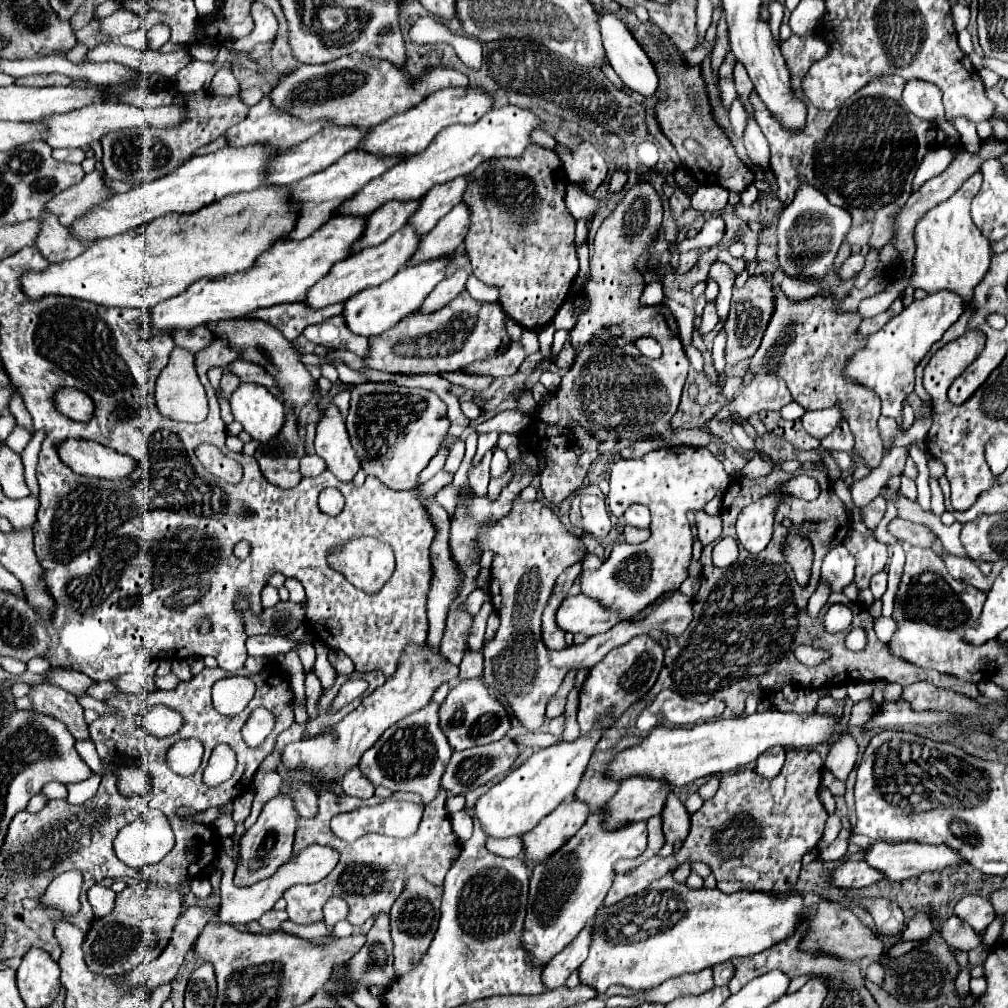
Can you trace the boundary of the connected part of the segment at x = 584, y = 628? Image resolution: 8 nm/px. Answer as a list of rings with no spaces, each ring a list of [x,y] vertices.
[[[578,594],[562,600],[556,612],[556,624],[564,632],[582,632],[586,636],[594,636],[618,624],[618,614],[610,608],[602,608],[596,600]]]

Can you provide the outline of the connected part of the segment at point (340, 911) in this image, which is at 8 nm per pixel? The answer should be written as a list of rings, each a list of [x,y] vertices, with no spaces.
[[[332,897],[324,905],[323,912],[324,922],[327,929],[330,930],[330,936],[336,938],[336,936],[332,934],[332,928],[334,928],[334,925],[338,921],[346,919],[348,914],[348,904],[341,898]]]

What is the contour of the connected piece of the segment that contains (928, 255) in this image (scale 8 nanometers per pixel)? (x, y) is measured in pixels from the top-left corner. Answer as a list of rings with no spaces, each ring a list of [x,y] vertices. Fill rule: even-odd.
[[[980,172],[970,176],[962,184],[962,188],[946,202],[932,208],[916,226],[916,252],[913,259],[914,272],[910,284],[926,290],[928,294],[950,290],[958,292],[966,300],[966,306],[974,298],[974,288],[984,280],[986,272],[990,270],[990,244],[982,236],[980,228],[972,222],[970,216],[970,202],[978,194],[980,188]],[[954,238],[954,242],[950,240]]]

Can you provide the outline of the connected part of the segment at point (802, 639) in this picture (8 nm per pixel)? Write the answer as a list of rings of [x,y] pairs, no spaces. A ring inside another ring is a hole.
[[[800,468],[808,476],[812,476],[820,484],[820,496],[812,502],[804,502],[798,498],[788,498],[778,514],[776,514],[776,532],[770,544],[760,552],[760,554],[750,554],[744,548],[740,550],[738,560],[728,566],[728,568],[718,568],[712,562],[712,546],[706,546],[702,550],[702,574],[700,574],[700,590],[694,596],[694,620],[690,622],[688,630],[674,638],[668,638],[668,648],[666,648],[666,658],[664,666],[660,672],[660,678],[656,680],[654,688],[638,700],[632,708],[628,708],[622,718],[614,724],[614,728],[606,730],[596,744],[590,764],[582,776],[582,784],[578,786],[578,792],[574,792],[574,798],[582,800],[588,804],[588,812],[594,812],[594,808],[602,808],[618,790],[618,782],[606,780],[606,764],[622,750],[628,746],[636,744],[636,720],[640,712],[654,702],[658,692],[662,688],[670,688],[678,692],[684,698],[696,700],[696,702],[706,702],[708,698],[722,698],[726,704],[726,710],[722,716],[742,716],[744,714],[744,700],[752,690],[762,690],[764,696],[770,696],[774,690],[780,690],[784,682],[794,684],[796,688],[822,688],[822,686],[838,686],[846,684],[850,680],[862,680],[862,682],[896,682],[900,686],[910,686],[914,682],[926,680],[932,682],[936,688],[946,688],[954,690],[958,694],[978,698],[978,688],[972,682],[960,682],[954,676],[940,674],[938,670],[928,670],[928,668],[918,668],[910,662],[904,662],[900,658],[890,656],[888,646],[882,644],[876,634],[874,634],[874,618],[860,606],[846,602],[846,606],[854,612],[854,620],[848,630],[828,634],[822,628],[822,616],[824,612],[840,602],[838,596],[830,596],[828,604],[820,610],[820,618],[814,620],[806,612],[808,604],[808,592],[814,592],[818,586],[818,572],[822,566],[822,558],[826,552],[830,552],[838,540],[842,542],[842,534],[848,534],[850,522],[844,504],[834,496],[832,482],[826,474],[818,470],[808,470]],[[790,518],[796,524],[802,522],[814,522],[814,528],[810,530],[810,538],[814,538],[814,566],[812,566],[812,578],[810,586],[802,588],[790,564],[782,556],[782,540],[784,540],[784,526],[782,520]],[[852,628],[864,628],[868,636],[868,644],[860,652],[852,652],[846,648],[844,640]],[[798,644],[814,644],[818,648],[826,648],[832,652],[832,658],[824,662],[822,666],[804,666],[794,658],[794,648]]]

